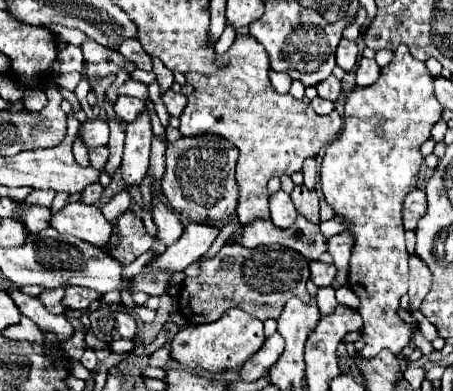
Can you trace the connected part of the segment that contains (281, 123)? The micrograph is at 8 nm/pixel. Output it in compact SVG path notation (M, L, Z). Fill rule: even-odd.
M238 34L230 50L218 60L226 60L218 72L210 76L198 76L198 72L186 72L186 80L194 86L194 92L188 96L188 106L184 108L180 116L180 132L182 136L200 136L200 134L216 134L224 136L230 140L238 150L240 158L236 164L236 180L238 180L238 208L236 216L242 226L252 224L254 220L268 220L270 210L268 210L268 190L266 184L272 176L282 176L282 174L294 174L302 170L302 162L306 158L316 158L318 152L332 142L340 130L342 130L342 118L334 110L328 116L318 116L308 104L302 100L292 98L290 94L278 94L268 78L270 64L264 48L248 34Z

